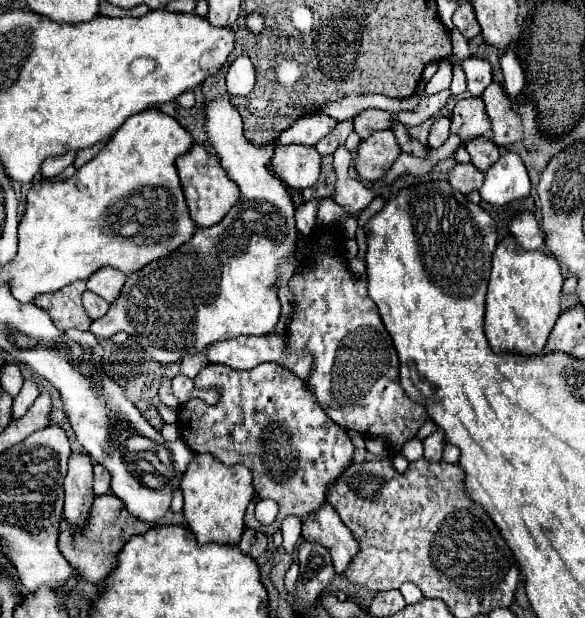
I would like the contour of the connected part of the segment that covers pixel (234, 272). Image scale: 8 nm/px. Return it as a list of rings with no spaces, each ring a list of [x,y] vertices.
[[[228,96],[204,102],[200,110],[204,116],[204,130],[208,140],[216,150],[216,156],[220,158],[228,178],[238,184],[240,200],[232,206],[222,222],[210,228],[198,228],[190,242],[182,244],[176,252],[154,260],[138,272],[130,274],[108,314],[100,320],[94,320],[90,326],[90,332],[98,340],[110,338],[116,332],[126,332],[128,336],[148,340],[148,352],[154,360],[160,362],[176,362],[184,356],[200,354],[208,344],[218,342],[218,336],[228,340],[242,334],[262,336],[264,332],[272,332],[280,318],[280,302],[276,296],[278,290],[274,286],[276,266],[284,256],[294,252],[298,236],[294,226],[294,206],[288,190],[276,176],[266,170],[266,162],[274,152],[274,144],[254,146],[246,142],[242,134],[242,118]]]

